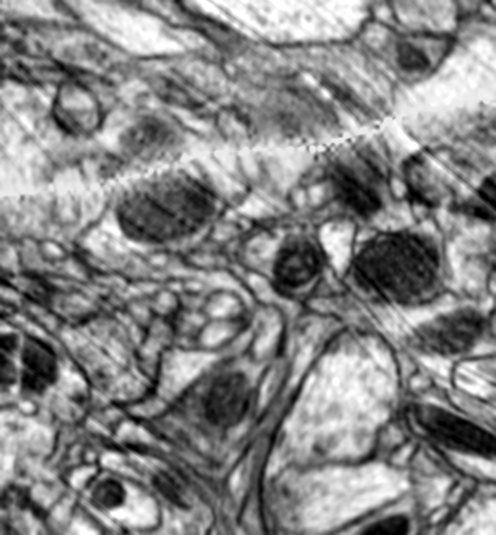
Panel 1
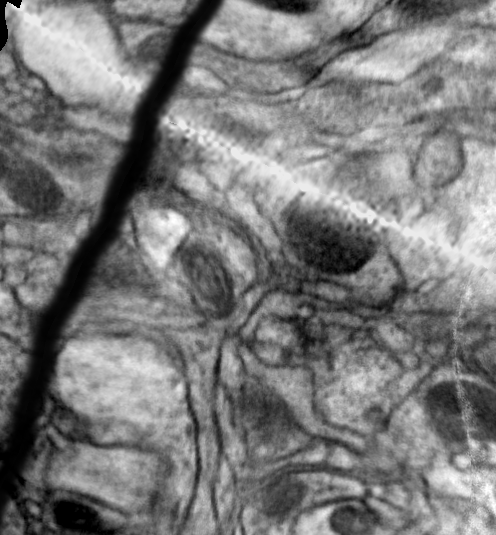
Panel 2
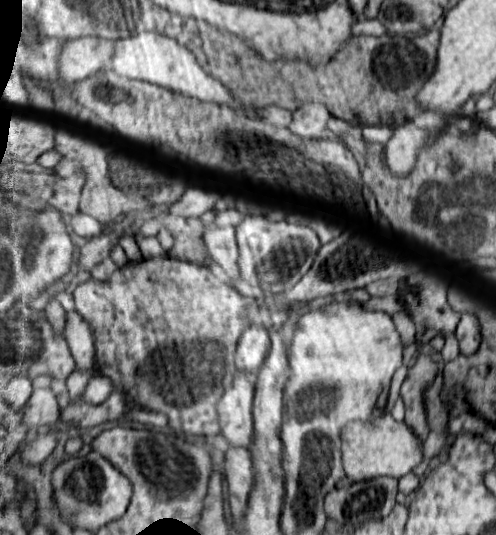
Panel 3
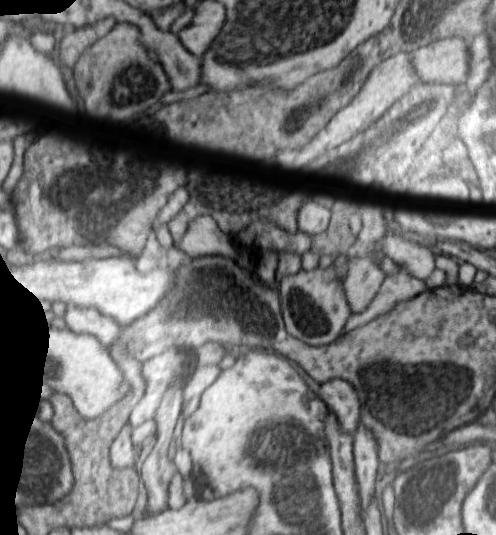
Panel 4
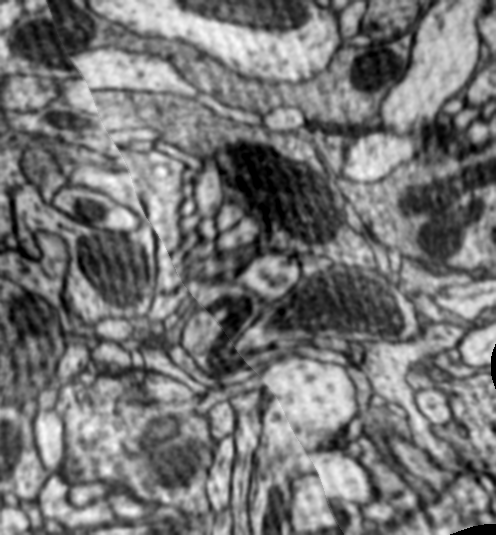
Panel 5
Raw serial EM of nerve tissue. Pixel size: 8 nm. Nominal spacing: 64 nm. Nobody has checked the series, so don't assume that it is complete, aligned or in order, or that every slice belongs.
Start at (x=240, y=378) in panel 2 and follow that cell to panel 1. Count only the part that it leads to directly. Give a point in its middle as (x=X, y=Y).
(x=270, y=327)

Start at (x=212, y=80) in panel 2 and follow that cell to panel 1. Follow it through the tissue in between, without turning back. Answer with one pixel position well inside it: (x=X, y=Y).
(x=310, y=80)

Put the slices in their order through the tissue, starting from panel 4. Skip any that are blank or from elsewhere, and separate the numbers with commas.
4, 3, 5, 2, 1

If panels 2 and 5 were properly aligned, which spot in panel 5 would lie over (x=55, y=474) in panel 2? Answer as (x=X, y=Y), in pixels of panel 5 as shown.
(x=346, y=485)

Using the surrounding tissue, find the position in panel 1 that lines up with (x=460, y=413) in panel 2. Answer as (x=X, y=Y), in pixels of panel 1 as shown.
(x=23, y=362)

